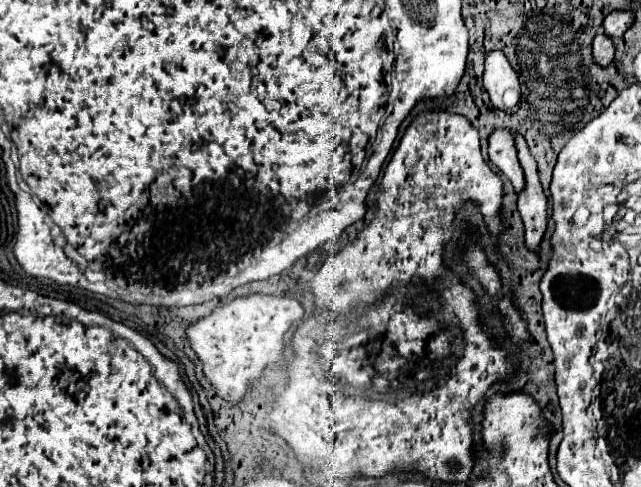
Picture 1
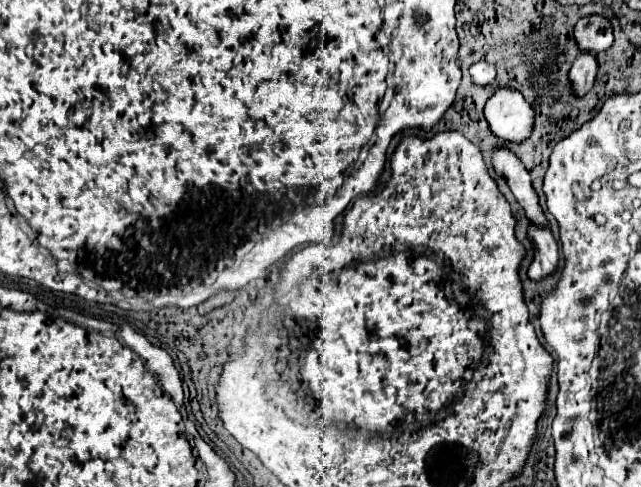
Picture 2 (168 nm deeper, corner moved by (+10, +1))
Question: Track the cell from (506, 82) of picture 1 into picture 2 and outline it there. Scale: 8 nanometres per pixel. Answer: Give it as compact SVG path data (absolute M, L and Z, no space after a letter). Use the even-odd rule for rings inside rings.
M498 89L484 109L490 131L504 141L522 143L532 135L536 111L514 89Z

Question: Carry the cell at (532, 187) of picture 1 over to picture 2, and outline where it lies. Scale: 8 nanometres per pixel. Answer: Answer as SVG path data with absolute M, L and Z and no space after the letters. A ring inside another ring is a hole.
M530 225L528 237L534 247L534 261L528 269L528 277L534 281L542 281L558 269L558 261L560 261L558 245L556 245L550 229L546 229L546 227Z

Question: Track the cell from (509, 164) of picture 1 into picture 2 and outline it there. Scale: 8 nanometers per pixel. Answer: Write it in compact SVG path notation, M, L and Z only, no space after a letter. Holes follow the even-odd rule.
M496 149L492 155L492 163L496 167L496 173L506 179L516 201L526 211L528 221L534 223L536 227L548 227L548 219L544 217L542 207L538 205L538 195L532 187L530 175L522 161L510 149Z

